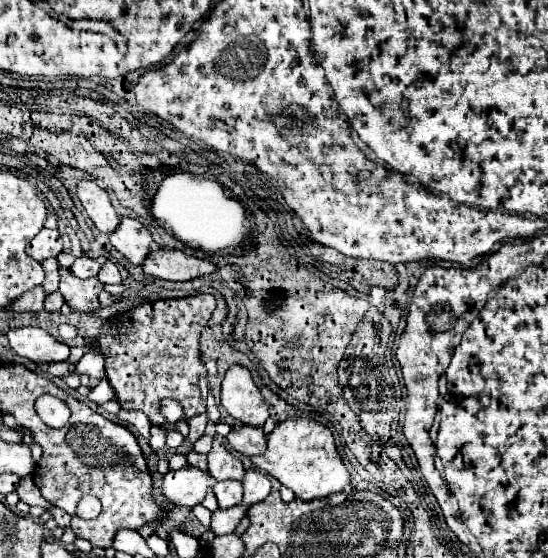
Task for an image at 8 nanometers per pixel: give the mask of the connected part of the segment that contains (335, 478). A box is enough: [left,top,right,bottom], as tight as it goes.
[251,418,349,502]

